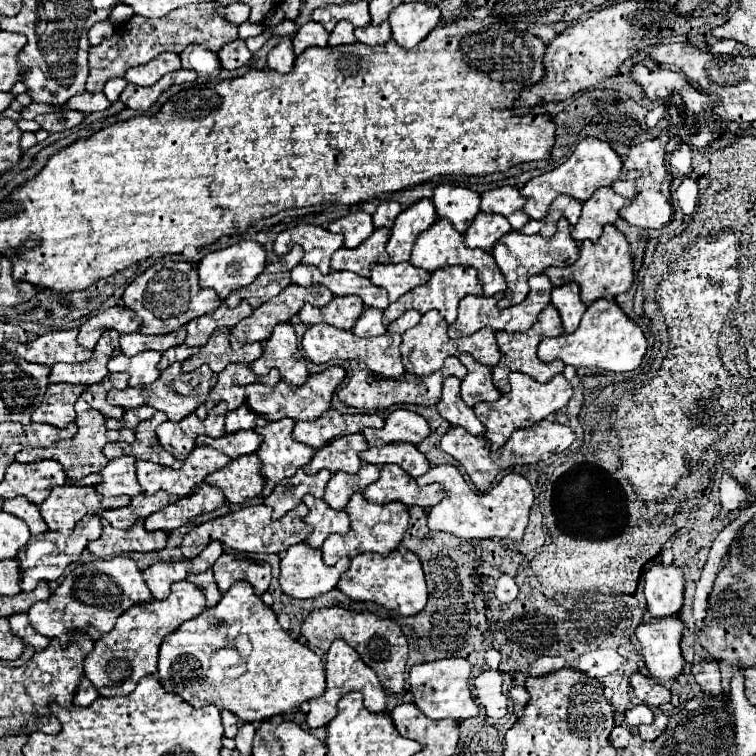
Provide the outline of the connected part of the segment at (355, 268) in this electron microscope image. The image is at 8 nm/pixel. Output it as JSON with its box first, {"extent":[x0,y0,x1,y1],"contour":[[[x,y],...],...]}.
{"extent":[331,229,389,277],"contour":[[[375,229],[373,235],[365,241],[365,245],[359,245],[357,249],[345,249],[345,247],[337,249],[333,253],[333,257],[331,257],[331,269],[333,271],[347,269],[347,271],[353,271],[353,273],[357,273],[361,277],[369,277],[369,271],[371,271],[373,263],[389,263],[389,255],[385,251],[387,239],[389,239],[389,229]]]}

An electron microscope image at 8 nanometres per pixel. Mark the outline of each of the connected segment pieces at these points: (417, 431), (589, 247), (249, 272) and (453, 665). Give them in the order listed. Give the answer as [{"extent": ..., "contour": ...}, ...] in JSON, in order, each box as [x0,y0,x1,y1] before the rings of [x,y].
[{"extent":[363,409,429,445],"contour":[[[395,409],[387,415],[385,425],[381,429],[363,429],[365,439],[369,445],[385,445],[385,443],[413,443],[417,445],[421,439],[429,435],[427,421],[409,411],[409,409]]]},{"extent":[545,225,633,305],"contour":[[[605,225],[603,235],[597,243],[583,241],[579,249],[579,259],[573,265],[567,267],[549,267],[545,269],[545,275],[551,279],[553,285],[565,285],[569,281],[575,281],[581,287],[581,301],[585,305],[591,305],[597,299],[613,299],[619,293],[625,293],[633,283],[633,261],[629,245],[615,229],[615,225]]]},{"extent":[197,241,265,299],"contour":[[[237,241],[225,249],[219,249],[219,251],[211,251],[207,253],[199,265],[197,265],[197,271],[199,271],[199,285],[201,287],[211,287],[215,289],[215,293],[225,299],[233,289],[237,287],[245,287],[249,283],[255,281],[255,277],[263,271],[265,267],[265,249],[257,243],[257,241]]]},{"extent":[409,657,479,719],"contour":[[[449,657],[431,663],[419,663],[411,667],[409,685],[413,693],[413,703],[429,717],[429,719],[467,719],[479,713],[477,703],[471,697],[469,689],[471,663],[467,659]]]}]

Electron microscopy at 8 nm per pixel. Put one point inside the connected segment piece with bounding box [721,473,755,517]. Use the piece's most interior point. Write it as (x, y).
(733, 495)

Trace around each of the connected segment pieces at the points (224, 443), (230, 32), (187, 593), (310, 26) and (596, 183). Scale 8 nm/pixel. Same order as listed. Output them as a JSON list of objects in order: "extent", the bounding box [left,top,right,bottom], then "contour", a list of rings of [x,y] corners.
[{"extent":[195,431,261,459],"contour":[[[237,431],[237,433],[229,433],[223,437],[207,437],[207,435],[199,435],[195,439],[197,445],[209,445],[221,453],[225,453],[231,459],[237,459],[241,455],[247,453],[255,453],[261,445],[261,435],[255,431]]]},{"extent":[85,3,237,93],"contour":[[[191,3],[159,19],[147,19],[143,15],[133,15],[127,23],[121,23],[109,39],[89,49],[89,77],[87,77],[85,89],[89,93],[103,91],[103,85],[109,79],[121,77],[125,69],[143,65],[145,61],[153,59],[155,55],[163,51],[181,53],[187,45],[193,45],[193,43],[205,45],[211,51],[219,51],[223,43],[229,43],[233,39],[237,39],[237,25],[219,17],[213,5],[209,3]]]},{"extent":[85,581,205,697],"contour":[[[177,581],[167,599],[151,599],[145,605],[133,605],[105,637],[95,641],[93,651],[85,657],[85,677],[95,685],[101,697],[127,695],[137,687],[137,681],[157,671],[157,651],[165,635],[173,633],[183,621],[193,619],[205,609],[205,595],[189,581]]]},{"extent":[293,21,329,55],"contour":[[[309,21],[301,25],[301,29],[293,37],[295,55],[303,53],[307,47],[325,47],[327,39],[329,39],[329,33],[323,29],[323,25],[317,21]]]},{"extent":[521,137,621,225],"contour":[[[585,137],[577,143],[575,151],[571,153],[571,157],[565,163],[561,163],[557,169],[553,169],[549,173],[541,173],[525,183],[525,187],[521,189],[521,195],[527,197],[523,213],[527,213],[531,219],[543,219],[551,205],[550,209],[559,209],[561,217],[567,219],[571,225],[575,225],[579,219],[579,213],[581,213],[579,201],[587,201],[595,189],[599,189],[603,185],[611,185],[615,179],[619,179],[619,175],[621,175],[621,157],[611,149],[611,145],[605,141],[599,141],[595,137]]]}]

